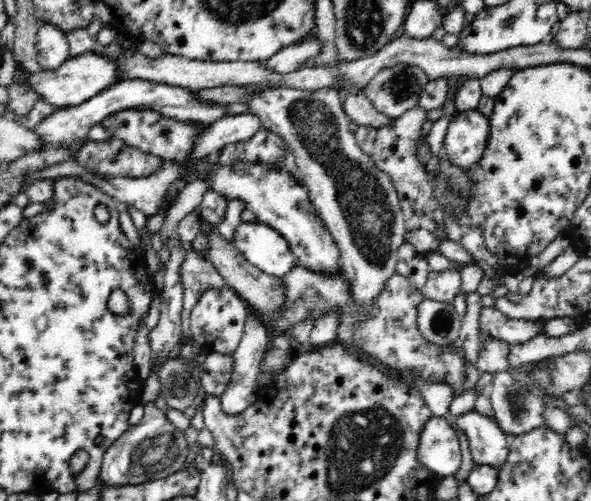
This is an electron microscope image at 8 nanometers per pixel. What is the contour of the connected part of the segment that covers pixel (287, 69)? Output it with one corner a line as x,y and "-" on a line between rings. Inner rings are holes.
317,34
312,40
308,40
304,44
281,48
270,58
258,61
260,67
264,67
268,73
280,73
282,75
296,71
302,62
318,55
319,41
316,36

